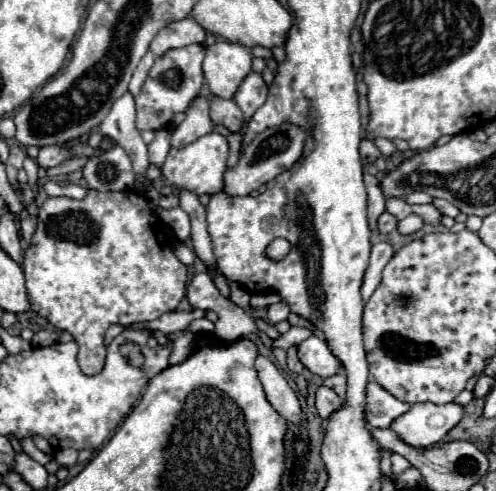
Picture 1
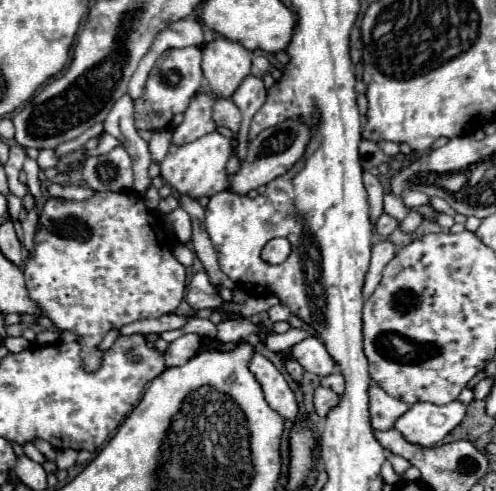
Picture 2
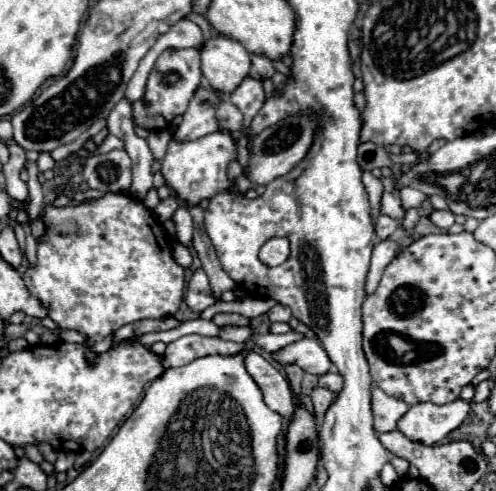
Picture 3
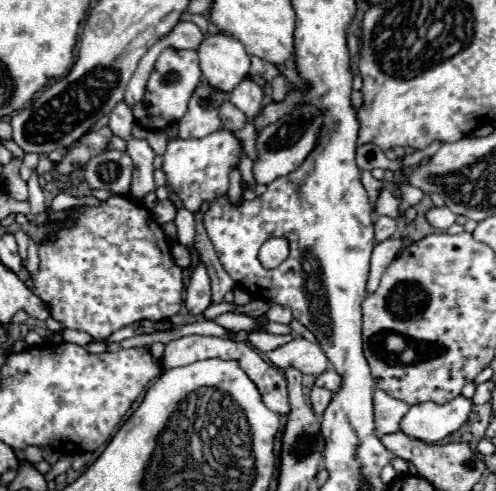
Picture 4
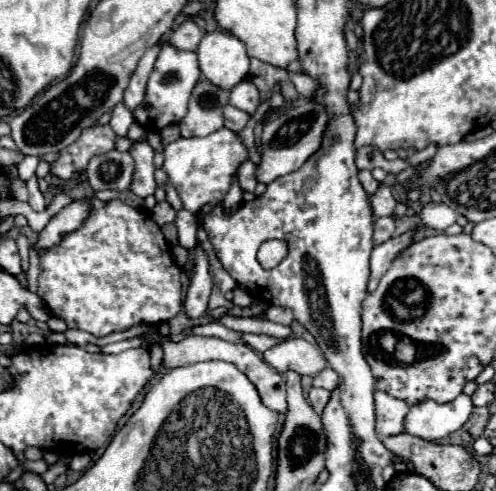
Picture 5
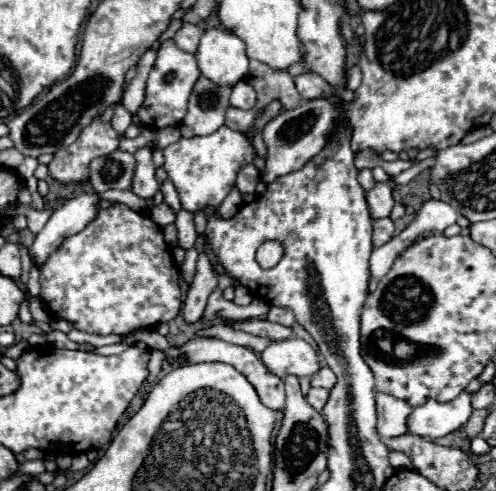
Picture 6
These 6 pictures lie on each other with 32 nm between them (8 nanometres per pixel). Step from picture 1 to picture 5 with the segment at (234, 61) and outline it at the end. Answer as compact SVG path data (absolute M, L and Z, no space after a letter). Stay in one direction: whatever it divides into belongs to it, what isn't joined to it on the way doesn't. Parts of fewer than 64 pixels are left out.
M206 32L196 54L202 74L220 88L230 90L248 74L250 58L246 46L230 32Z

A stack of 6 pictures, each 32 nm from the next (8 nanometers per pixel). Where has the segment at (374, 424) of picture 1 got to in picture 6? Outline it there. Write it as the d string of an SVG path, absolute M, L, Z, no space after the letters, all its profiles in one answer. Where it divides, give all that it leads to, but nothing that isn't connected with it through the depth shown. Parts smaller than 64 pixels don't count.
M382 392L375 395L375 401L379 437L388 440L388 438L408 434L408 416L412 412L412 406L408 408L406 402Z

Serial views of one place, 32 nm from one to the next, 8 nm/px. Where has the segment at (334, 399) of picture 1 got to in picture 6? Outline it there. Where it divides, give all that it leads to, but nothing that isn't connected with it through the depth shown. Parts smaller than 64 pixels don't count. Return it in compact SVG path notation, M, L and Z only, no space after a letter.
M310 388L308 394L306 394L306 400L308 400L308 404L312 408L316 408L320 412L324 408L326 400L328 400L328 390L324 390L324 388Z

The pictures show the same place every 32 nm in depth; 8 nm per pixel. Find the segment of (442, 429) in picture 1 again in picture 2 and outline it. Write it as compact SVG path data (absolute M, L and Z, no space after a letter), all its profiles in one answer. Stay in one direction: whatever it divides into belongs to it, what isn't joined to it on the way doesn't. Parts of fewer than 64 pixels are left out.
M458 400L444 406L418 402L404 416L398 418L394 428L402 432L404 438L412 444L434 446L448 432L452 432L462 422L464 416L466 416L466 404Z

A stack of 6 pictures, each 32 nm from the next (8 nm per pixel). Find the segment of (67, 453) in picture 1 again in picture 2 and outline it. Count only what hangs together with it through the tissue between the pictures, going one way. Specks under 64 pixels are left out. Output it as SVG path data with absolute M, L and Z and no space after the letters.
M72 449L59 450L55 463L57 470L66 470L76 464L78 452Z

